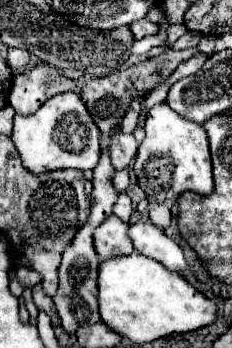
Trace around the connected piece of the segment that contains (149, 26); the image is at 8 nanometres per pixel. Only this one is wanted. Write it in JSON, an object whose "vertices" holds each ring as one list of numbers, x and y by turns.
{"vertices":[[144,16,144,18,136,20,136,22,132,22,132,24,130,24,130,30,132,30,134,38,136,38,136,40,140,40,140,38,144,38,144,36,158,34,158,24,150,22,150,20,148,20,148,16]]}

